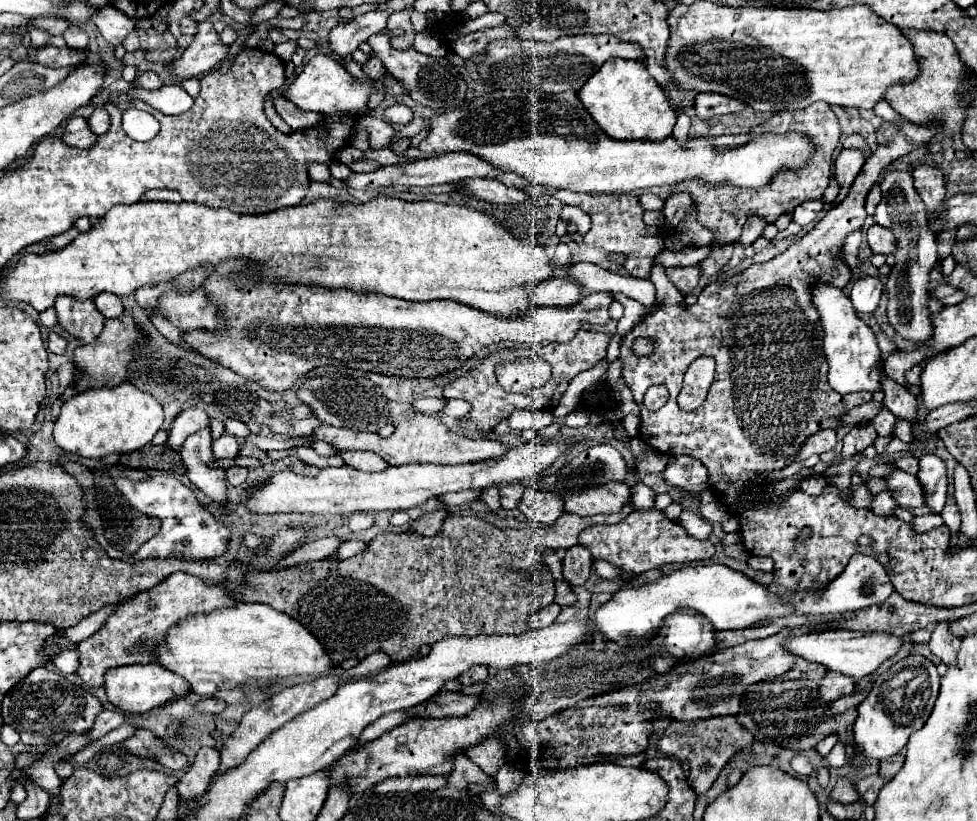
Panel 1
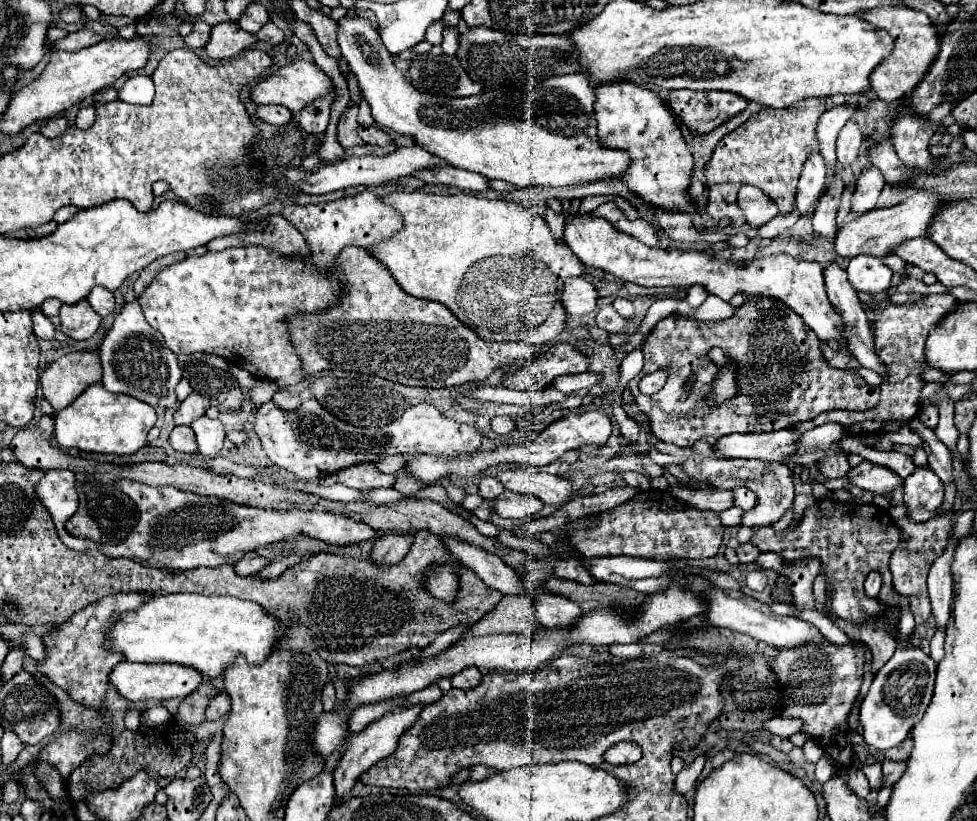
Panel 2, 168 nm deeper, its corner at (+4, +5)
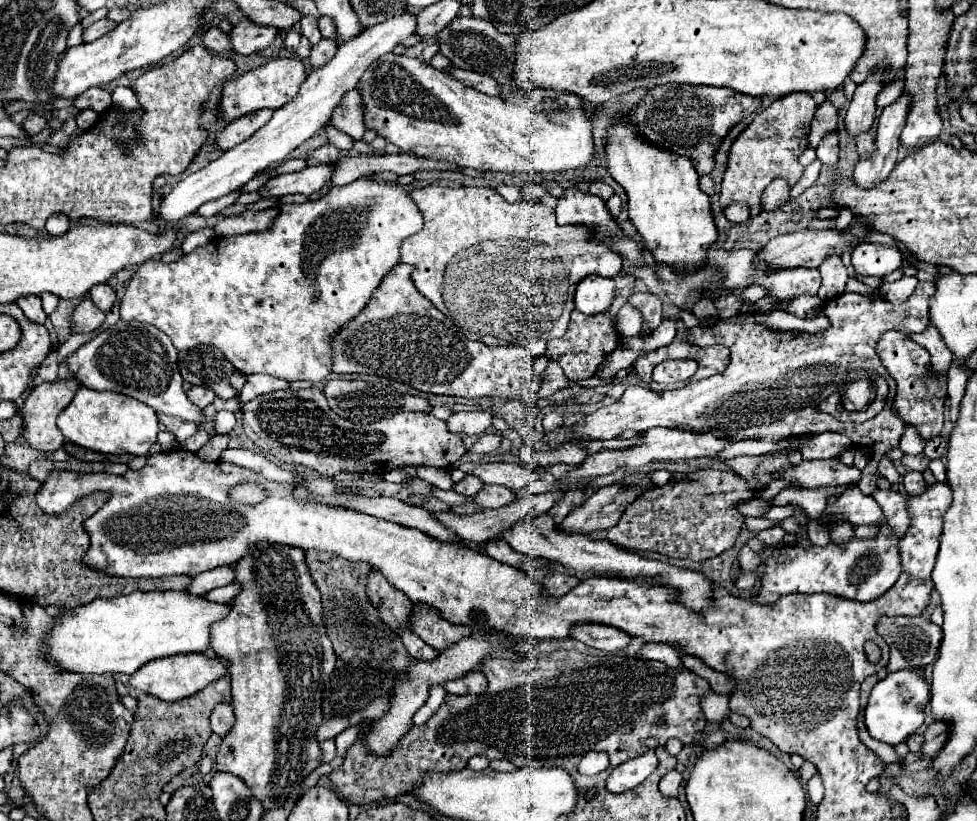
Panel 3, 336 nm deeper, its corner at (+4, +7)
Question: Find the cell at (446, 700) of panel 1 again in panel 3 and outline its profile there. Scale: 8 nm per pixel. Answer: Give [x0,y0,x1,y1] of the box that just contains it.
[317,718,347,742]

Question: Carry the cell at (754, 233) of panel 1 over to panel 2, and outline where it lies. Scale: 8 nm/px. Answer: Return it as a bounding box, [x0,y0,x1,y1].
[737,186,779,228]

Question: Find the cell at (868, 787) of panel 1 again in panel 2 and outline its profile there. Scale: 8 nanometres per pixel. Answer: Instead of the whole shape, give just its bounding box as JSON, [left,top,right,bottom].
[881,760,905,788]

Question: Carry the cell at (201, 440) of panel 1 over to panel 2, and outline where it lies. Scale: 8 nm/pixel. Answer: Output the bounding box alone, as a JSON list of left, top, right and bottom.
[169,426,197,456]

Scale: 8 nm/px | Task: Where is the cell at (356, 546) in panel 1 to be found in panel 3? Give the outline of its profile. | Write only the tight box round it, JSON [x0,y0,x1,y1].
[203,582,241,602]

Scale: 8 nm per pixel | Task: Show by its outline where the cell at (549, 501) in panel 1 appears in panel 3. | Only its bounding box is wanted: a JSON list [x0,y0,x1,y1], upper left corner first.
[473,484,515,508]

